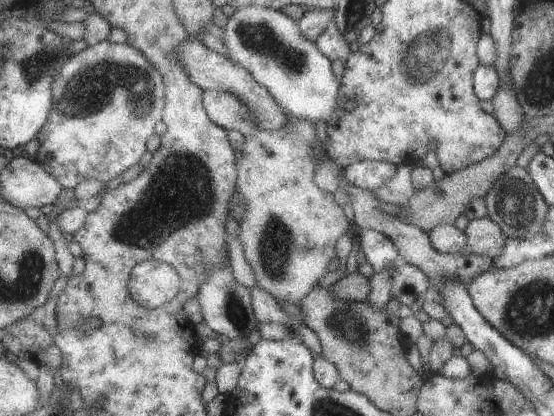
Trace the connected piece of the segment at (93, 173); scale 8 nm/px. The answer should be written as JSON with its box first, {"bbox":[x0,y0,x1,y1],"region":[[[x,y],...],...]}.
{"bbox":[35,40,165,189],"region":[[[103,40],[95,45],[80,51],[77,54],[71,55],[69,59],[65,59],[64,65],[59,69],[58,75],[55,75],[54,83],[52,86],[53,106],[51,114],[47,117],[47,122],[35,137],[41,140],[38,155],[42,159],[41,163],[47,173],[54,176],[59,181],[63,188],[74,189],[79,183],[87,179],[96,179],[101,183],[107,183],[109,179],[121,175],[126,169],[129,169],[133,164],[139,162],[143,153],[147,150],[145,143],[153,135],[155,125],[162,121],[162,109],[165,103],[165,83],[163,77],[159,75],[159,71],[155,69],[153,63],[149,63],[149,59],[141,53],[135,46],[127,44],[116,44],[110,40]]]}

